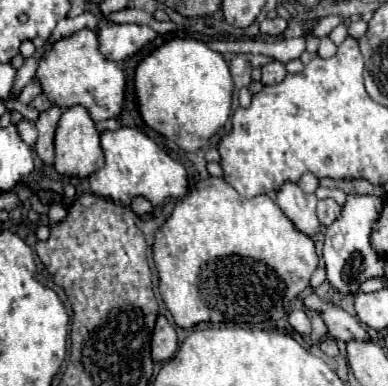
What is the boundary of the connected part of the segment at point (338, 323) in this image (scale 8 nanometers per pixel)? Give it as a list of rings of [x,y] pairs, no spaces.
[[[310,293],[304,297],[304,307],[310,311],[316,311],[324,325],[328,327],[328,335],[340,341],[352,341],[352,339],[368,339],[370,335],[366,329],[360,325],[358,317],[346,313],[342,307],[328,303],[320,299],[316,293]]]

